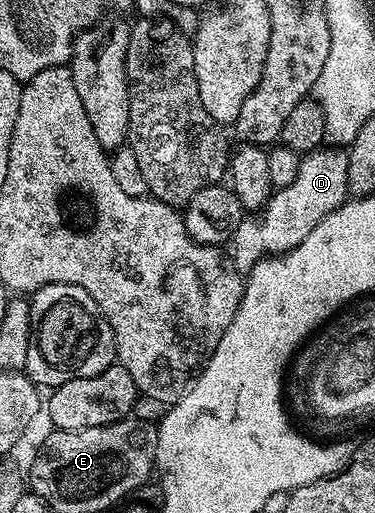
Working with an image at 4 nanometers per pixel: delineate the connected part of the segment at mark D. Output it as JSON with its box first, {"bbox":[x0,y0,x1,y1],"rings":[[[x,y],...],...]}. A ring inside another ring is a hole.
{"bbox":[239,146,348,259],"rings":[[[323,146],[308,152],[300,159],[297,178],[293,178],[289,186],[278,189],[272,195],[271,201],[265,205],[258,218],[244,219],[243,232],[239,232],[239,244],[247,248],[247,256],[257,256],[259,259],[290,252],[302,240],[309,238],[317,222],[340,208],[348,196],[346,151]],[[259,218],[260,220],[255,220]]]}

